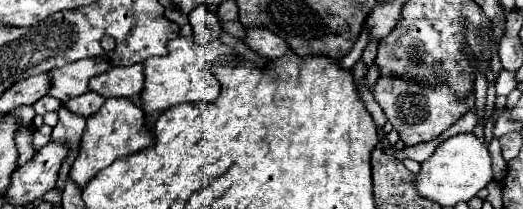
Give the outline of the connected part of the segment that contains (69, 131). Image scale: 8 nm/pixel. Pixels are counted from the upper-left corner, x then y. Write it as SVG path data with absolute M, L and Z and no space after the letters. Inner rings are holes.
M64 106L58 110L58 116L60 116L60 120L52 130L52 142L64 144L68 148L68 154L60 166L60 176L56 182L56 190L64 190L64 186L68 182L68 172L70 172L74 160L78 158L78 148L80 148L86 120L78 118L76 114L70 114L70 110L66 110Z

